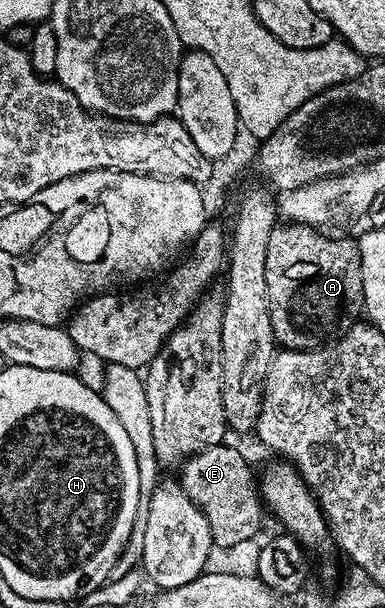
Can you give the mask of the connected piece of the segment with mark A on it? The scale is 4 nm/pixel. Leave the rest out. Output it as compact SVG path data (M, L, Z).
M290 222L274 226L271 240L267 240L267 300L271 308L271 328L274 339L284 349L320 350L322 346L336 342L362 317L365 293L363 292L363 272L361 271L361 247L356 241L348 242L345 238L328 238L329 236L328 233L314 230L312 226L301 226L298 222Z

